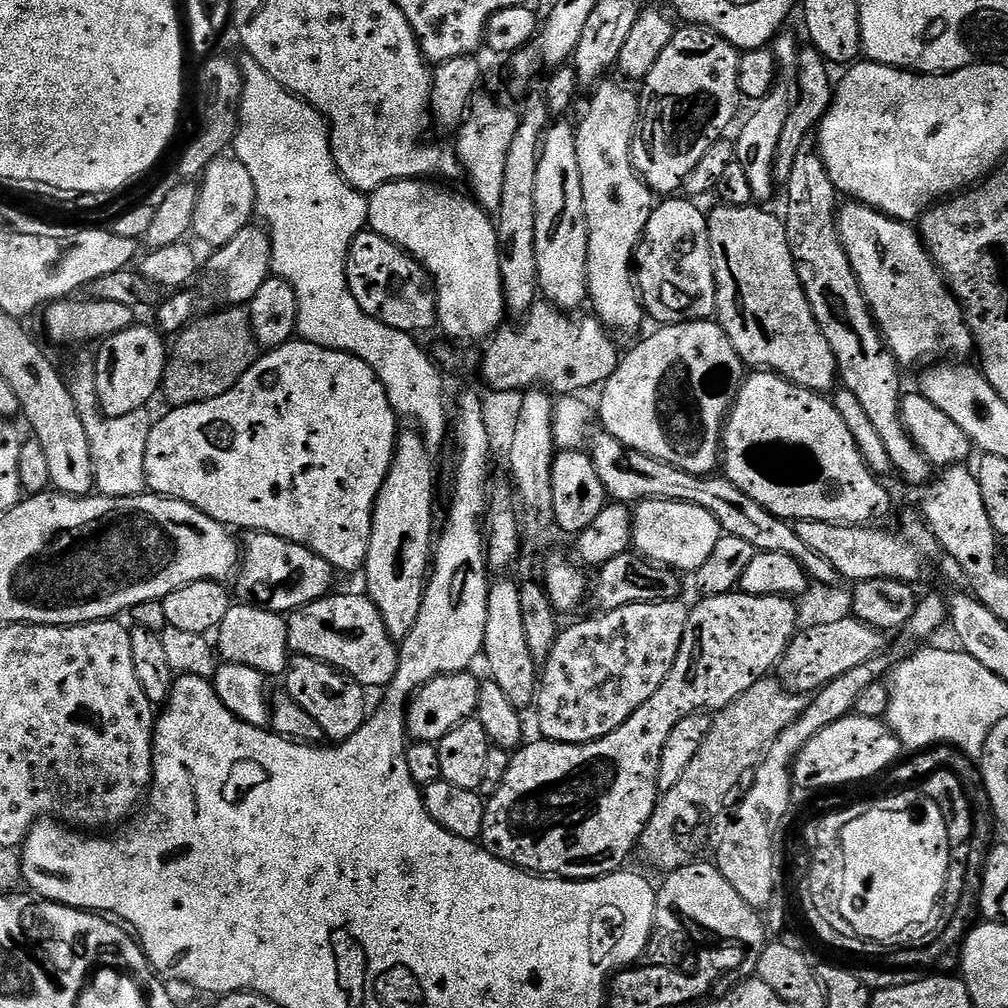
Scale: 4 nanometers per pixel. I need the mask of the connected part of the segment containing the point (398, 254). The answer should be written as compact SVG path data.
M374 231L359 232L350 246L348 285L363 312L392 329L421 334L424 330L437 327L433 279L419 261Z

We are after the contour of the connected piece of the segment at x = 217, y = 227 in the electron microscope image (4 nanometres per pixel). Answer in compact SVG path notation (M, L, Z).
M225 154L210 162L210 166L204 172L198 184L198 202L194 206L194 222L192 232L204 244L209 244L209 249L215 250L226 246L230 238L236 237L247 224L253 223L256 216L256 191L254 190L254 178L250 178L250 170L242 166L235 155Z

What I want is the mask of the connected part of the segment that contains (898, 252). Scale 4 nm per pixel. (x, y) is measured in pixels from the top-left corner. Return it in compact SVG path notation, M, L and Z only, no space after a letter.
M848 202L845 208L843 205L838 212L838 223L840 241L850 258L850 266L862 286L862 294L876 320L876 327L880 329L880 335L897 364L931 366L937 362L967 361L967 356L971 352L973 355L976 348L976 338L972 335L964 308L948 287L941 268L924 247L919 231L911 223L894 220L885 212L879 212L877 208L859 202Z

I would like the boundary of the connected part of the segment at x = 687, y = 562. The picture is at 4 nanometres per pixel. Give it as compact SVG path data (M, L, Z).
M642 500L635 505L632 531L632 543L639 555L680 574L695 574L710 558L722 535L714 514L702 510L702 506L669 500Z

